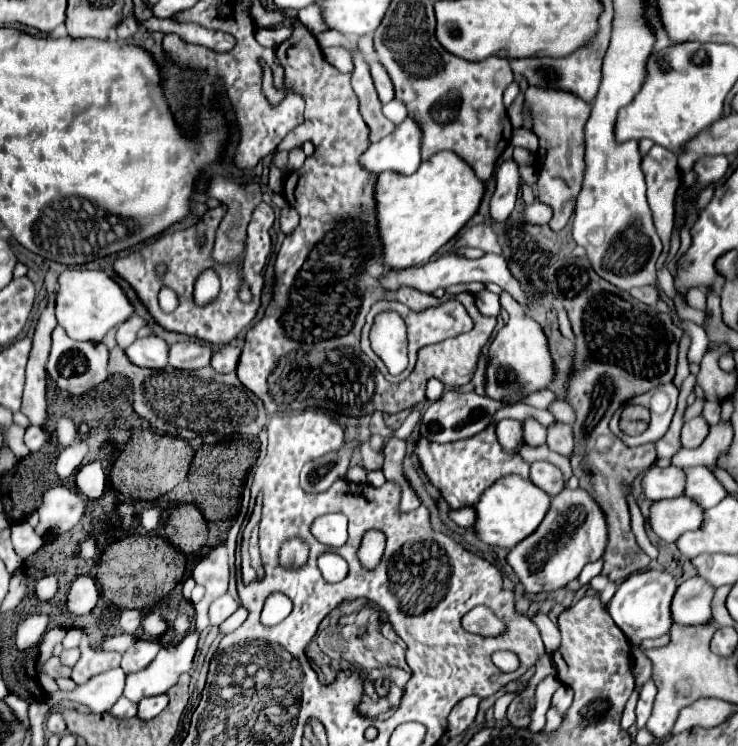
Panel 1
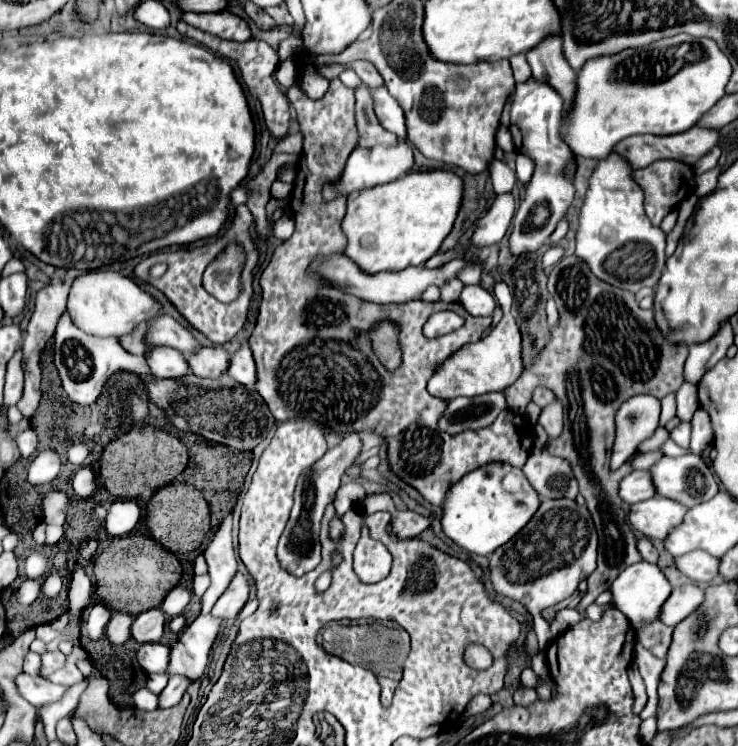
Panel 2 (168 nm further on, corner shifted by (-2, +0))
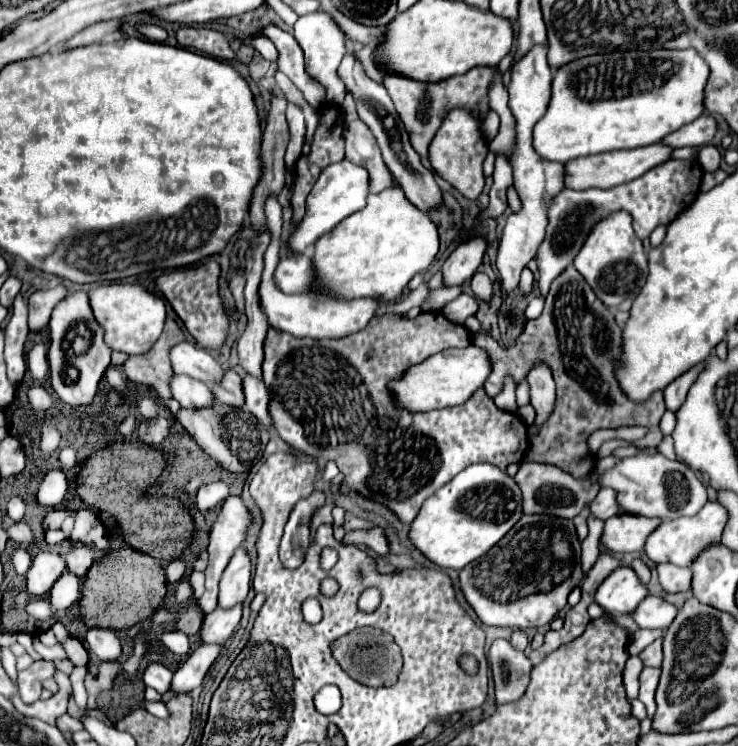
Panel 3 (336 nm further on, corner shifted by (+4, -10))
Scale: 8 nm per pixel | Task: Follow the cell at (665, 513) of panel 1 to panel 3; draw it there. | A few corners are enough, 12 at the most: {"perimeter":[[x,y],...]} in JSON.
{"perimeter":[[617,514],[601,544],[615,554],[643,550],[661,518]]}

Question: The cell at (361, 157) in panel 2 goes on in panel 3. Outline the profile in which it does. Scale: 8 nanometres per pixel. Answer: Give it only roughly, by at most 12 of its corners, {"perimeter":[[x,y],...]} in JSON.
{"perimeter":[[327,166],[307,196],[291,248],[312,260],[313,242],[367,206],[369,172]]}

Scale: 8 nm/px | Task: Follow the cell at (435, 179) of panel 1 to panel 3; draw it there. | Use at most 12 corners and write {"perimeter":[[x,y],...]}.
{"perimeter":[[403,188],[315,242],[329,298],[391,302],[429,268],[437,226]]}

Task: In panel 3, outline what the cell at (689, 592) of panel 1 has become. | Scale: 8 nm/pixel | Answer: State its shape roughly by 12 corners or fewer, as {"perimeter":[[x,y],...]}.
{"perimeter":[[645,598],[631,618],[643,630],[667,630],[679,608]]}

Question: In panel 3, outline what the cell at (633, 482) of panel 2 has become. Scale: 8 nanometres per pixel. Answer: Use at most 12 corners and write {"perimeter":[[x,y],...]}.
{"perimeter":[[601,488],[589,512],[601,520],[617,516],[617,492]]}

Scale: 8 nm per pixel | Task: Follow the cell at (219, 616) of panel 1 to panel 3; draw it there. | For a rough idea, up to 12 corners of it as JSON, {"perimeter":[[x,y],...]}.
{"perimeter":[[235,550],[219,584],[219,606],[241,604],[251,588],[251,562]]}

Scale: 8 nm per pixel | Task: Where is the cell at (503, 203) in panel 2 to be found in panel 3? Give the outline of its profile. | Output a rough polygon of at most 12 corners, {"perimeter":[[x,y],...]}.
{"perimeter":[[485,236],[459,244],[443,264],[445,286],[469,280],[481,266]]}

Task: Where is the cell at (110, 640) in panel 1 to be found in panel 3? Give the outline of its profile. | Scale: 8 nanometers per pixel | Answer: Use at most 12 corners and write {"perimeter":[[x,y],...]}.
{"perimeter":[[57,670],[59,692],[53,698],[23,704],[11,701],[16,710],[55,726],[67,712],[71,694],[69,676]]}

